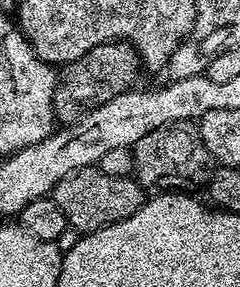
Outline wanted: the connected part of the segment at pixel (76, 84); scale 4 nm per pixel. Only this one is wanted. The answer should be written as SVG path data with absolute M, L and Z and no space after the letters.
M105 41L92 51L74 61L67 62L61 68L57 87L54 89L55 110L59 113L70 113L74 106L79 109L90 109L102 105L108 99L116 99L116 95L128 93L135 88L138 69L143 68L138 50L128 41Z

